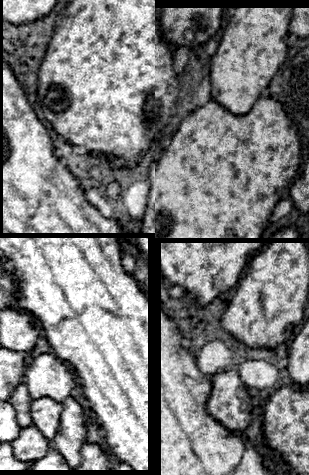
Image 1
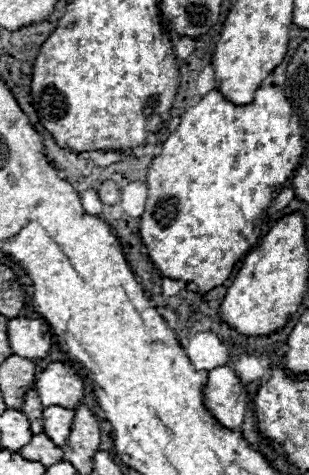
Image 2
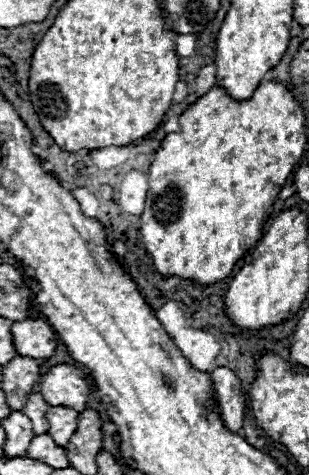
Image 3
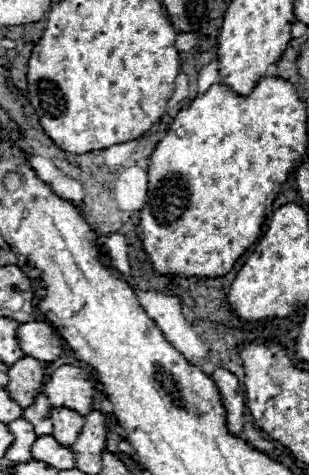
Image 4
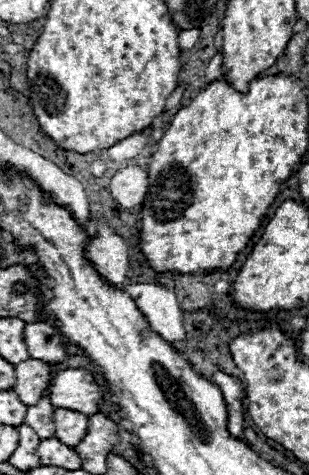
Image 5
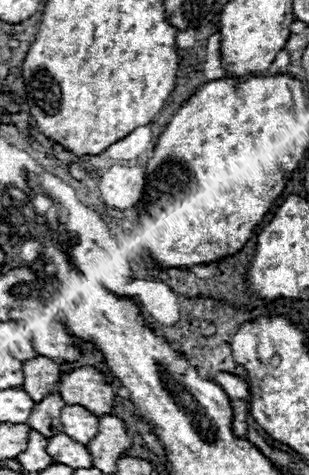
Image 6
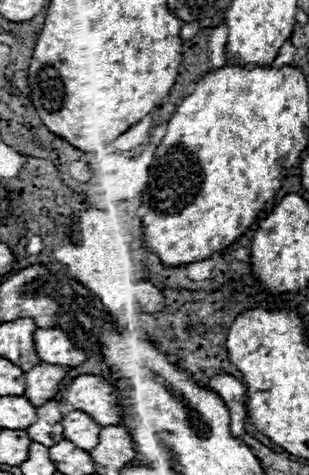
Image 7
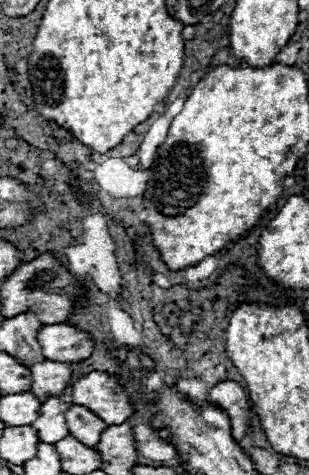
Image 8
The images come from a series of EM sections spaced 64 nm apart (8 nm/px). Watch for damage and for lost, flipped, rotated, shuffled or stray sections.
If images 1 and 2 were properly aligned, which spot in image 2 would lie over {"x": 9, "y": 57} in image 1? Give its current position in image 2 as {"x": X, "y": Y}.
{"x": 6, "y": 62}

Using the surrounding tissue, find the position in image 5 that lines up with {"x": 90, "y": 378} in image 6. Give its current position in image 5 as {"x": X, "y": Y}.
{"x": 86, "y": 381}

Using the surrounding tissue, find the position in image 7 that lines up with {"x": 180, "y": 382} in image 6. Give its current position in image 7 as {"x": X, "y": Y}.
{"x": 175, "y": 381}

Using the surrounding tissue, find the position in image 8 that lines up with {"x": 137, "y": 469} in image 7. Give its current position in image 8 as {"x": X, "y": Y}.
{"x": 136, "y": 465}

